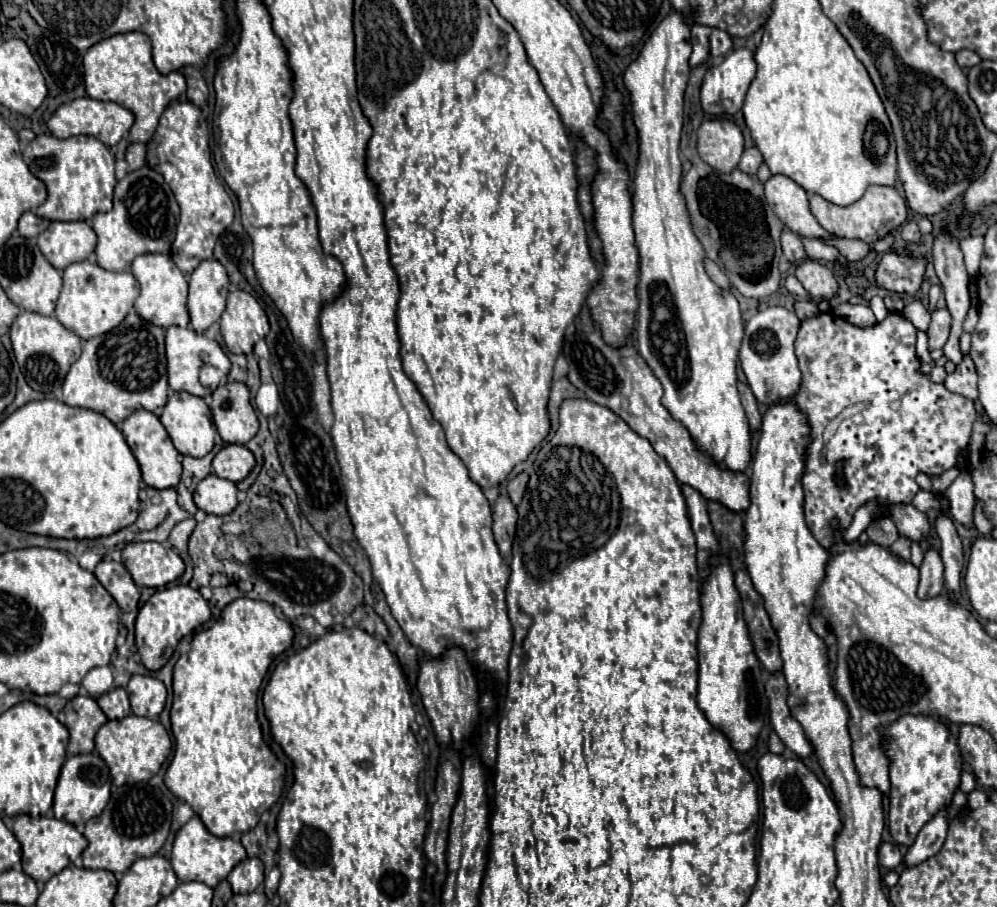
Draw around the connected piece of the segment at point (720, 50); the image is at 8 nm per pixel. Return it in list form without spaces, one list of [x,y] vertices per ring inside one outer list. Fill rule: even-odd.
[[[714,28],[710,34],[710,58],[722,58],[732,50],[732,38],[728,32]]]

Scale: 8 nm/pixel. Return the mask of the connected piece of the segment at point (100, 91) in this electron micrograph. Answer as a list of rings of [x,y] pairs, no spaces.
[[[128,32],[110,36],[94,44],[84,54],[84,82],[86,94],[96,100],[110,100],[134,114],[134,124],[130,128],[130,142],[150,142],[158,120],[166,106],[178,100],[186,92],[186,80],[180,72],[170,72],[162,76],[152,62],[150,38],[142,32]]]

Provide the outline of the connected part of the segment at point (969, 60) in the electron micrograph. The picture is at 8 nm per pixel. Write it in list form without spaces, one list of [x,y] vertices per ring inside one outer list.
[[[958,50],[956,52],[956,62],[962,66],[962,68],[972,68],[980,62],[980,56],[972,50]]]

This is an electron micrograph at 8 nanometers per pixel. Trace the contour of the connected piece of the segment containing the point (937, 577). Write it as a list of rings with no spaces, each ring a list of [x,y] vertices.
[[[930,548],[924,554],[924,562],[920,566],[920,586],[918,586],[918,596],[928,598],[928,596],[938,596],[944,590],[944,564],[940,558],[940,552]]]

